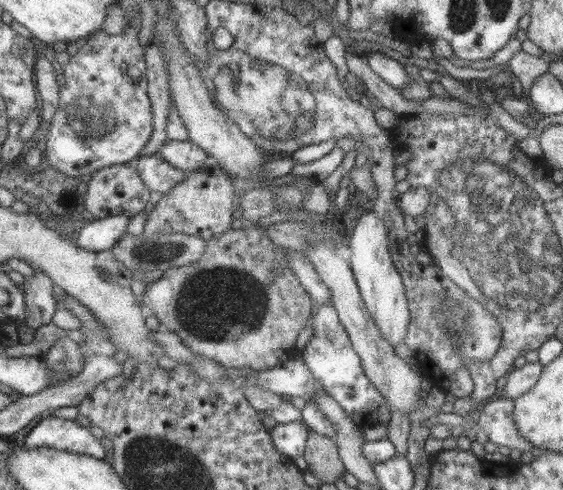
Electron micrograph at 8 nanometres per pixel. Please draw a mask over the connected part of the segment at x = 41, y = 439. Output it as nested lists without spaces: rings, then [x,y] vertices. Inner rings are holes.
[[[44,415],[24,437],[24,448],[51,447],[70,453],[90,455],[105,459],[109,451],[100,445],[100,440],[92,436],[88,428],[74,420]]]

